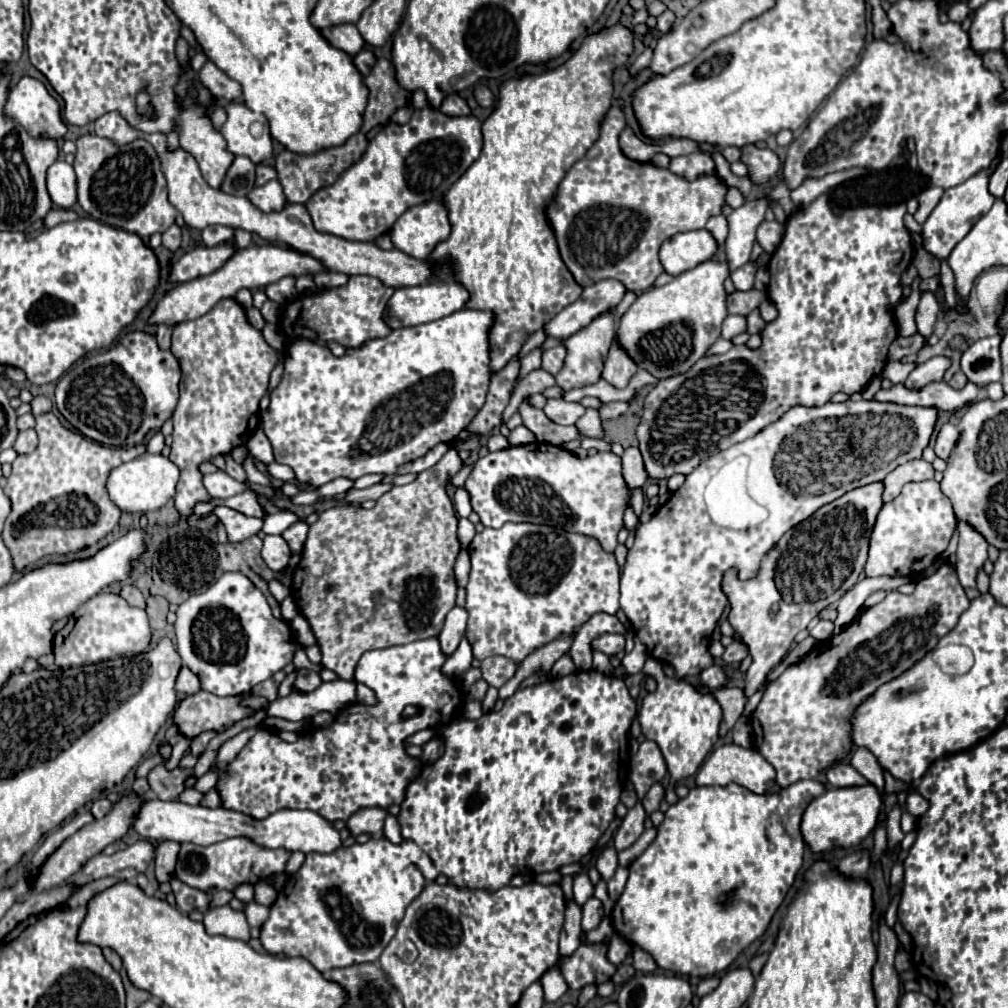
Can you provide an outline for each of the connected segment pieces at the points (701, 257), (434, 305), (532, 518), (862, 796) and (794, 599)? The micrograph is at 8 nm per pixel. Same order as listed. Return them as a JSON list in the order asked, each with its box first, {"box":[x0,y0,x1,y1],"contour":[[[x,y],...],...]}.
[{"box":[659,229,717,277],"contour":[[[705,229],[677,233],[661,245],[659,259],[665,273],[677,277],[679,273],[697,267],[699,263],[711,259],[717,251],[713,235]]]},{"box":[387,281,469,329],"contour":[[[431,281],[431,285],[417,285],[417,287],[401,287],[393,293],[387,305],[387,325],[393,329],[411,327],[421,323],[431,323],[443,319],[459,309],[463,309],[469,301],[469,291],[459,281]]]},{"box":[465,443,627,553],"contour":[[[549,443],[507,447],[481,457],[467,477],[465,489],[485,527],[499,529],[507,521],[543,525],[551,521],[565,531],[595,537],[607,553],[615,551],[617,533],[623,529],[627,485],[623,485],[621,459],[611,451],[579,459],[575,453]]]},{"box":[801,783,883,851],"contour":[[[865,783],[859,787],[829,787],[821,797],[811,801],[807,811],[803,813],[801,833],[805,843],[815,851],[829,851],[831,847],[853,847],[861,843],[877,825],[879,813],[883,805],[883,795],[873,783]]]},{"box":[721,483,883,697],"contour":[[[871,483],[823,505],[777,541],[763,557],[755,577],[741,581],[735,567],[725,571],[721,587],[731,607],[727,619],[735,637],[741,639],[753,659],[745,675],[747,697],[751,697],[765,683],[769,671],[783,661],[795,635],[807,629],[813,617],[857,583],[867,561],[869,535],[883,505],[881,493],[883,483]]]}]

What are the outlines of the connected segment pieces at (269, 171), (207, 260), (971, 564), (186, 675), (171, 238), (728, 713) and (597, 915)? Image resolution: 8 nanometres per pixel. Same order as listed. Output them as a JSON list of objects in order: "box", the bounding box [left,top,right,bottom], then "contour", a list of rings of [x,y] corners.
[{"box":[255,165,277,187],"contour":[[[257,165],[257,179],[255,179],[255,187],[265,185],[267,181],[271,181],[271,179],[275,179],[275,177],[277,177],[277,173],[275,173],[275,169],[273,169],[273,167]]]},{"box":[167,245,235,283],"contour":[[[217,245],[215,249],[211,249],[211,247],[197,247],[197,249],[185,253],[183,257],[179,257],[179,259],[175,259],[175,261],[171,263],[171,269],[169,269],[169,277],[167,277],[167,279],[169,279],[169,283],[185,283],[185,281],[191,281],[191,279],[195,279],[195,277],[209,275],[209,273],[213,273],[215,269],[219,269],[219,267],[231,257],[233,251],[235,251],[233,245]]]},{"box":[957,521,987,587],"contour":[[[959,521],[959,547],[957,547],[957,577],[963,587],[975,587],[975,575],[987,561],[987,539],[969,523]]]},{"box":[175,667,201,695],"contour":[[[183,667],[179,677],[177,677],[177,685],[175,685],[177,693],[183,693],[183,695],[195,695],[197,691],[201,691],[201,683],[199,683],[199,677],[195,677],[195,673],[191,673],[191,669]]]},{"box":[163,225,181,251],"contour":[[[171,225],[163,233],[163,247],[167,247],[169,251],[175,251],[179,245],[181,245],[181,229],[179,229],[179,225]]]},{"box":[715,687,747,737],"contour":[[[721,687],[715,691],[715,699],[719,701],[719,705],[723,709],[723,723],[721,723],[721,731],[719,731],[719,735],[723,737],[735,725],[735,721],[743,715],[747,697],[745,697],[743,689],[739,689],[739,687]]]},{"box":[583,897,603,931],"contour":[[[591,897],[585,905],[583,905],[583,931],[591,931],[599,925],[599,921],[603,919],[603,903],[595,897]]]}]

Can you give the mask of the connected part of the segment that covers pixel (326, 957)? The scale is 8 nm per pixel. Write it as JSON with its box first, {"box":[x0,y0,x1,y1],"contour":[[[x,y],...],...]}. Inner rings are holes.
{"box":[261,837,427,973],"contour":[[[371,837],[367,843],[353,843],[351,847],[339,847],[333,853],[307,853],[301,869],[289,877],[289,883],[279,891],[271,905],[271,915],[261,927],[261,943],[271,955],[305,957],[319,973],[327,973],[335,967],[349,967],[357,963],[377,961],[381,951],[389,945],[397,933],[397,925],[403,919],[407,905],[419,897],[427,881],[419,867],[403,853],[401,845],[389,839]]]}

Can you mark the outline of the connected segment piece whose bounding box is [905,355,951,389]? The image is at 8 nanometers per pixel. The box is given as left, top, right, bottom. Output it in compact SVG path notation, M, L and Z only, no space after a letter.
M943 355L933 357L933 359L917 365L917 367L911 371L911 375L907 377L905 385L907 385L909 389L921 389L921 387L927 385L927 383L943 381L943 375L945 375L945 371L947 371L949 367L951 367L951 359L949 359L949 357L943 357Z

